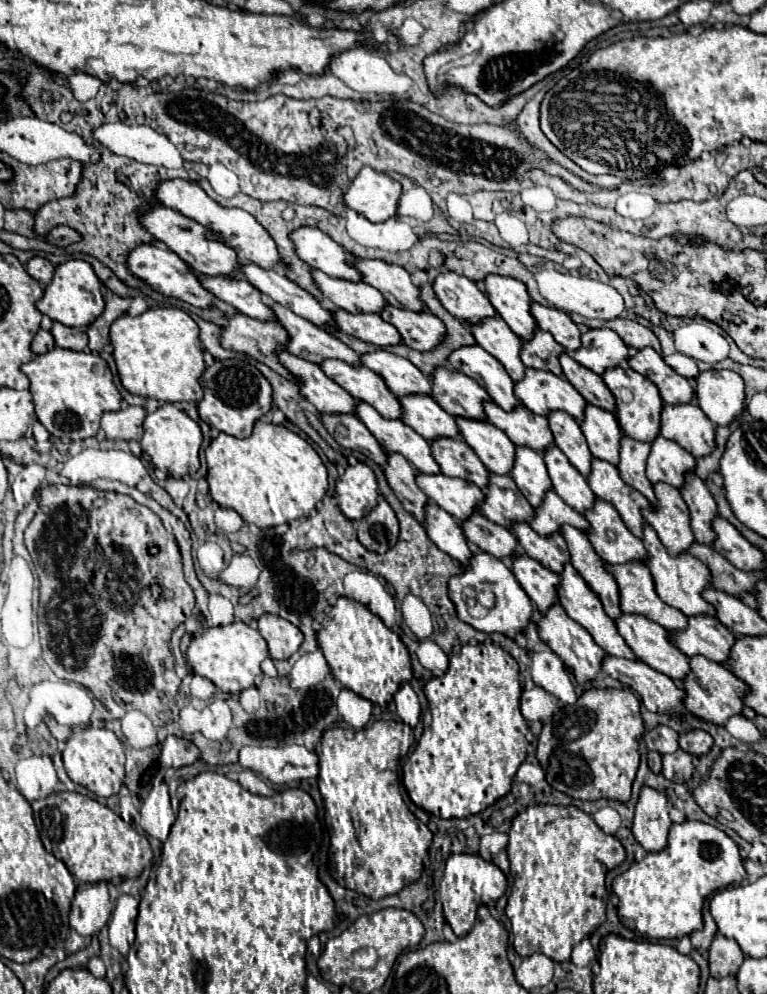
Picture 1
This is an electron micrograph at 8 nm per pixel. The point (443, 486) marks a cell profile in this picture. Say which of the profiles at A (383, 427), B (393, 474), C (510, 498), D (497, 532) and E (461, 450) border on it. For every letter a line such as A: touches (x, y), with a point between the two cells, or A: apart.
A: touches (428, 473)
B: touches (419, 487)
C: touches (482, 500)
D: touches (469, 515)
E: touches (462, 478)

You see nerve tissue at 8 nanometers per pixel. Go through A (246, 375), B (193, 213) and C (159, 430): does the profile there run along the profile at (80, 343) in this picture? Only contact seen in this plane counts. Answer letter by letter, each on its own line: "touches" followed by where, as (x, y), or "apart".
A: apart
B: apart
C: apart

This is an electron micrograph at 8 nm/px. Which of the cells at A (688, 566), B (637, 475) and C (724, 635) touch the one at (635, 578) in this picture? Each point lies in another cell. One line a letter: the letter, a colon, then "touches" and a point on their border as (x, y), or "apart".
A: touches (657, 593)
B: apart
C: touches (682, 628)

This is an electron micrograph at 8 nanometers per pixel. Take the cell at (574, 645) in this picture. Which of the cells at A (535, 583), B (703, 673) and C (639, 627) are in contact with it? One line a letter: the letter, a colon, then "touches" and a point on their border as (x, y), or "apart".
A: touches (547, 608)
B: apart
C: apart

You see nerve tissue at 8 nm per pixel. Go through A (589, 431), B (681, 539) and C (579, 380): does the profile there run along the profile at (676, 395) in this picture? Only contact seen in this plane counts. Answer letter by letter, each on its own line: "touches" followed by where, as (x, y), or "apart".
A: apart
B: apart
C: apart

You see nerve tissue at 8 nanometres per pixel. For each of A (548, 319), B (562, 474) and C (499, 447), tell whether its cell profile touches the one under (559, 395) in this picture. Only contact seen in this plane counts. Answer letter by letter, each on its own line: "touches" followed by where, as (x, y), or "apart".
A: apart
B: apart
C: apart

